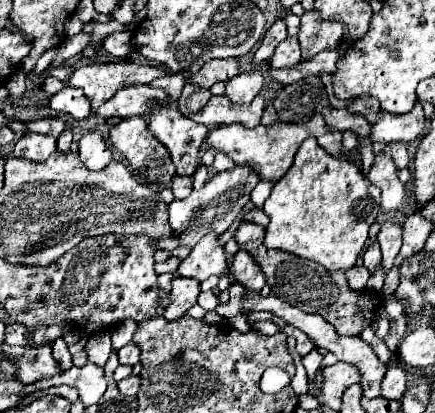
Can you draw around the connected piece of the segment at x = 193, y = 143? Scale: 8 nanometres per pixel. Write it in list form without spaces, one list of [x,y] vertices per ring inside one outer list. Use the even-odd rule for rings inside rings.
[[[150,99],[148,101],[146,123],[148,123],[148,133],[152,133],[170,151],[170,157],[172,157],[172,161],[176,165],[176,173],[178,175],[192,175],[196,171],[196,167],[198,167],[198,153],[200,153],[202,141],[208,135],[208,127],[198,125],[192,119],[184,117],[178,111],[176,101],[172,101],[172,99],[166,101],[166,103],[160,103],[156,99]]]

